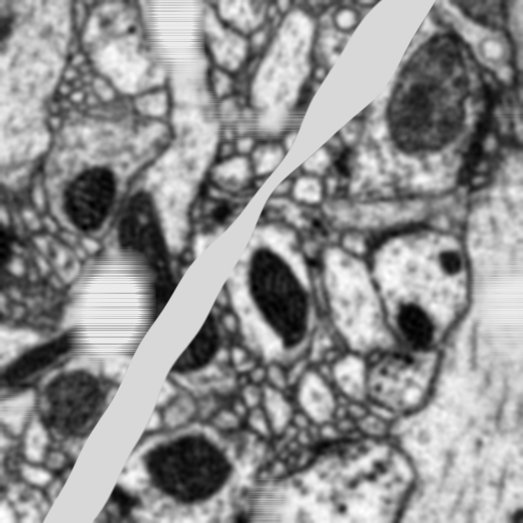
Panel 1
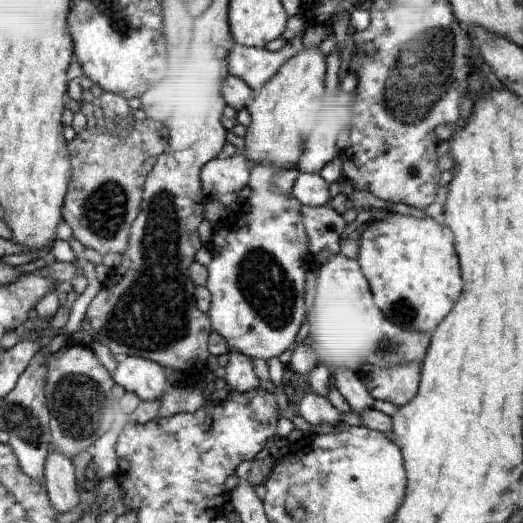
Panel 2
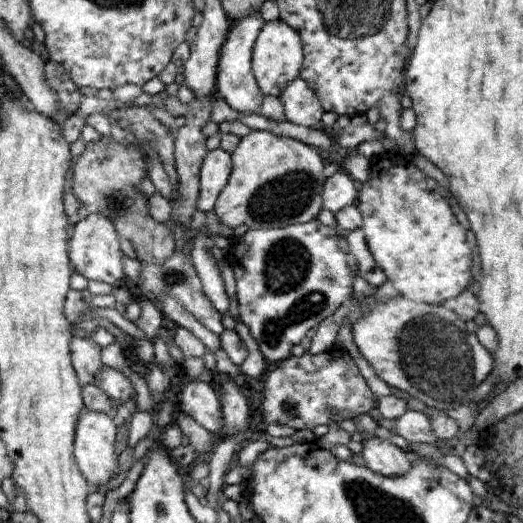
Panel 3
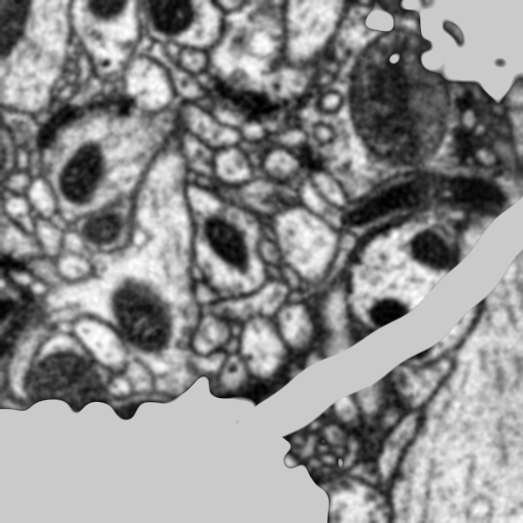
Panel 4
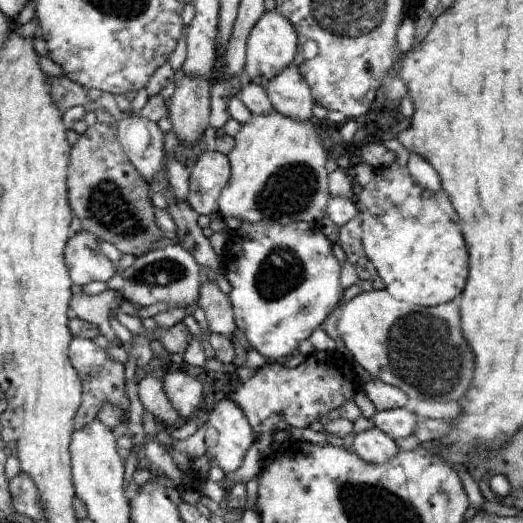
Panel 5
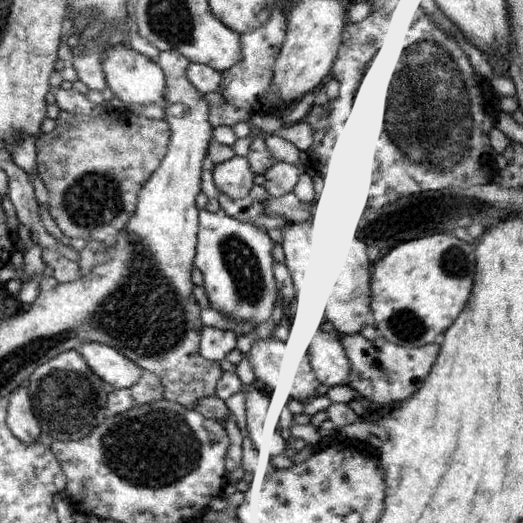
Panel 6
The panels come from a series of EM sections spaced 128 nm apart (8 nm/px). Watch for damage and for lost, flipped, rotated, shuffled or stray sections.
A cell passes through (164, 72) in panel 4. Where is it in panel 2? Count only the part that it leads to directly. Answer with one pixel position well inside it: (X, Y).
(118, 25)

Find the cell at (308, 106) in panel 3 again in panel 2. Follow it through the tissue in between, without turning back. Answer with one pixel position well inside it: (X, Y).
(257, 67)

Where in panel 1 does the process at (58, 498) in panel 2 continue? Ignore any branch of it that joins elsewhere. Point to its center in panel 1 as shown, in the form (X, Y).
(37, 442)

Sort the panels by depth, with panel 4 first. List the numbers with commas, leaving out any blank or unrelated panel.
4, 6, 1, 2, 5, 3

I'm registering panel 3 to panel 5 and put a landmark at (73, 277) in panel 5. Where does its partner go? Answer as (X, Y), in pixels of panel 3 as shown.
(73, 277)

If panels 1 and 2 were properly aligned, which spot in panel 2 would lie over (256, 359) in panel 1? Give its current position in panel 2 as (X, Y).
(233, 344)

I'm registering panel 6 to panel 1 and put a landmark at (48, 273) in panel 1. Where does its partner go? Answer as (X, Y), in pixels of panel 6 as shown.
(36, 272)

